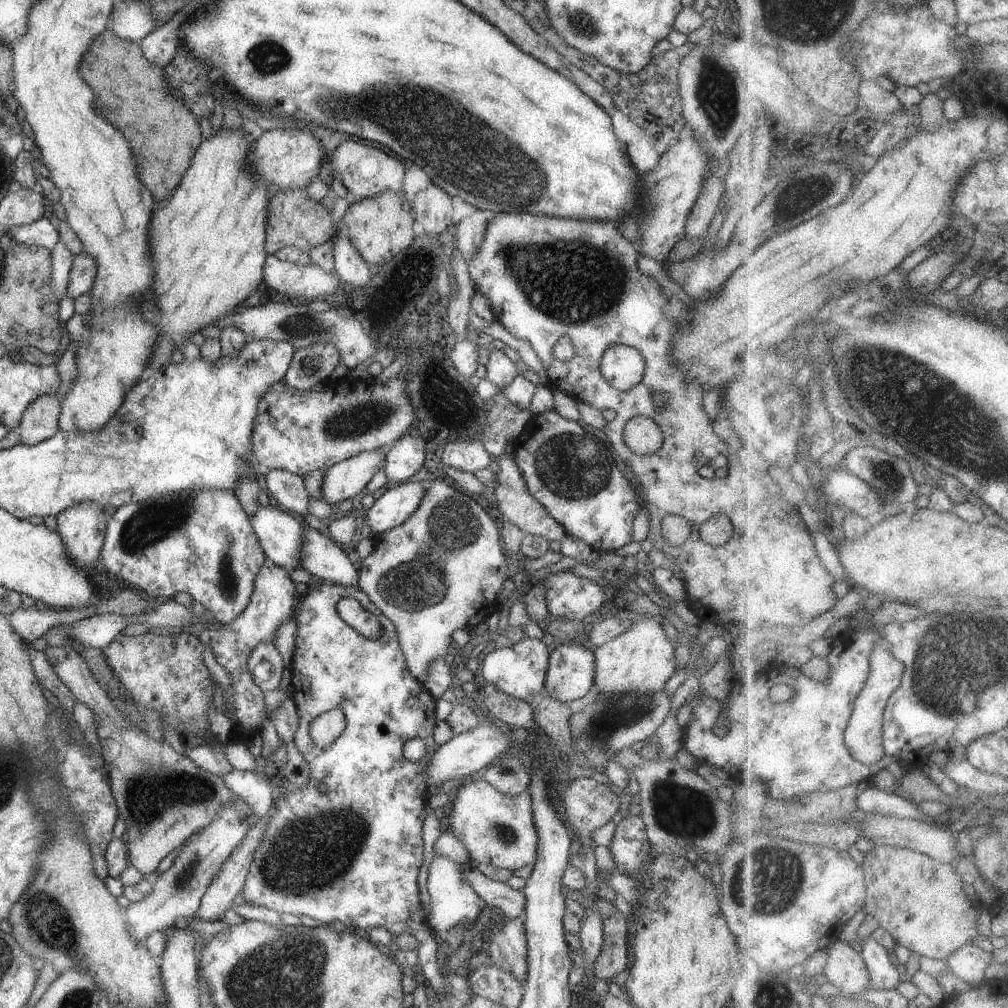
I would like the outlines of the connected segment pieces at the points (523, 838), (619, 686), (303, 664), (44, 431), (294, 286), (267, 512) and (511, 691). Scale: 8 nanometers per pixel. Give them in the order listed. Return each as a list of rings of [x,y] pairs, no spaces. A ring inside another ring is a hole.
[[[478,774],[465,780],[454,791],[454,796],[454,807],[446,820],[447,830],[466,846],[471,864],[492,864],[515,872],[535,863],[538,832],[529,791],[516,796],[502,794]]]
[[[635,616],[632,626],[624,634],[593,648],[594,685],[598,687],[598,694],[620,696],[634,692],[636,696],[648,696],[664,689],[664,685],[677,668],[674,645],[664,634],[662,624],[663,621],[650,616]]]
[[[324,581],[317,589],[314,589],[303,598],[299,609],[294,612],[293,617],[296,619],[297,636],[295,636],[295,646],[288,668],[292,673],[290,684],[292,698],[296,703],[299,716],[299,725],[298,730],[296,730],[296,736],[294,736],[294,742],[296,742],[298,750],[302,752],[304,760],[308,763],[310,780],[302,788],[294,789],[293,787],[289,787],[289,791],[272,807],[272,811],[268,815],[270,820],[268,828],[266,828],[266,832],[262,836],[260,848],[254,853],[254,862],[250,865],[243,886],[244,894],[242,896],[244,896],[246,902],[250,902],[254,906],[264,906],[264,908],[279,912],[280,914],[295,914],[298,917],[310,916],[310,918],[318,920],[321,924],[329,924],[339,920],[345,926],[352,926],[355,931],[360,933],[367,933],[372,928],[384,928],[390,934],[410,934],[410,936],[414,936],[416,942],[419,942],[418,948],[415,949],[419,955],[418,973],[422,974],[421,976],[425,981],[430,982],[432,990],[438,994],[441,1001],[444,1001],[446,994],[448,994],[448,988],[444,980],[445,972],[440,969],[436,956],[440,944],[434,939],[434,933],[427,923],[427,912],[422,905],[420,886],[418,886],[418,872],[420,872],[422,860],[424,860],[424,844],[422,841],[422,825],[424,824],[424,816],[426,816],[426,808],[424,806],[426,806],[426,799],[430,795],[426,788],[426,766],[430,764],[434,752],[438,750],[438,746],[440,745],[434,742],[433,739],[433,730],[437,722],[435,698],[431,694],[428,694],[423,683],[410,674],[410,671],[406,668],[406,656],[404,656],[404,652],[400,648],[394,624],[384,614],[380,613],[380,609],[376,608],[370,602],[370,598],[364,594],[361,588],[357,586],[342,586],[342,584],[332,584]],[[342,598],[356,598],[364,610],[375,613],[378,622],[380,622],[383,628],[383,633],[376,640],[370,640],[370,638],[362,636],[360,632],[356,632],[352,626],[348,626],[340,618],[336,610],[336,604]],[[336,708],[340,708],[344,713],[345,721],[347,722],[346,728],[340,735],[340,738],[334,740],[334,744],[330,744],[328,748],[318,748],[310,736],[310,724],[317,716],[331,710],[336,710]],[[413,738],[424,740],[424,744],[426,744],[426,754],[418,762],[406,760],[402,748],[404,742],[408,742],[408,740],[412,740]]]
[[[44,394],[28,404],[20,424],[14,432],[20,436],[22,445],[34,446],[52,438],[59,431],[58,421],[61,404],[56,396]]]
[[[268,255],[264,262],[263,280],[292,301],[300,296],[322,301],[324,296],[342,290],[341,278],[336,273],[325,272],[314,263],[281,261],[274,255]]]
[[[270,504],[266,507],[259,505],[256,514],[247,515],[265,556],[270,558],[275,565],[300,569],[302,544],[306,540],[305,520],[293,513],[280,510],[280,508],[275,507],[275,504]]]
[[[524,637],[514,643],[512,648],[500,648],[490,652],[482,662],[483,683],[490,683],[494,688],[518,700],[526,700],[532,706],[545,692],[545,674],[549,666],[549,654],[542,640]]]

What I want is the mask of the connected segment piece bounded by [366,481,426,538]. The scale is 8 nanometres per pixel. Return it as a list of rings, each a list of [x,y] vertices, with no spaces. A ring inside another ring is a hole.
[[[404,481],[400,486],[388,489],[367,509],[366,522],[375,538],[400,526],[416,508],[426,494],[425,482]]]

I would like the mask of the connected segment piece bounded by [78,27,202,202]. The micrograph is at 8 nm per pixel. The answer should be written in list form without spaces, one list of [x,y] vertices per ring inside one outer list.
[[[109,27],[104,32],[100,32],[98,38],[90,44],[78,68],[82,80],[86,80],[96,90],[94,104],[100,106],[100,114],[102,114],[102,98],[104,98],[104,118],[110,120],[110,124],[116,124],[124,132],[124,136],[128,136],[132,152],[140,164],[140,178],[142,178],[140,182],[150,190],[157,202],[172,196],[172,192],[176,190],[176,186],[180,184],[184,173],[192,164],[192,157],[202,142],[202,134],[196,116],[192,116],[192,112],[184,106],[184,101],[180,102],[176,100],[176,96],[170,94],[170,86],[164,78],[163,68],[152,66],[144,58],[138,42],[116,36]]]

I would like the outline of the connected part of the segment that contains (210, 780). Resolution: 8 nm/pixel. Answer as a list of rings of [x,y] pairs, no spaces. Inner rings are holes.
[[[46,647],[43,652],[77,702],[86,704],[98,716],[97,736],[111,780],[111,791],[119,816],[127,826],[127,858],[138,872],[152,878],[161,860],[195,832],[206,828],[220,808],[238,796],[226,786],[223,777],[204,771],[188,756],[176,752],[168,742],[150,740],[142,730],[130,724],[130,720],[112,706],[109,694],[98,684],[86,660],[74,648]]]

